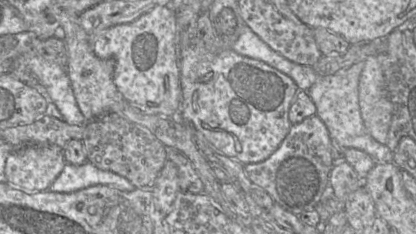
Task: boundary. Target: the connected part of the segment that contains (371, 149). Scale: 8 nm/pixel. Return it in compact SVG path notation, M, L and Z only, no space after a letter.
M360 60L348 69L334 75L318 78L317 82L307 91L316 106L316 116L326 125L330 137L336 147L341 148L342 158L356 171L364 181L375 164L393 163L393 152L378 143L367 131L361 117L359 107L359 80L364 68Z

